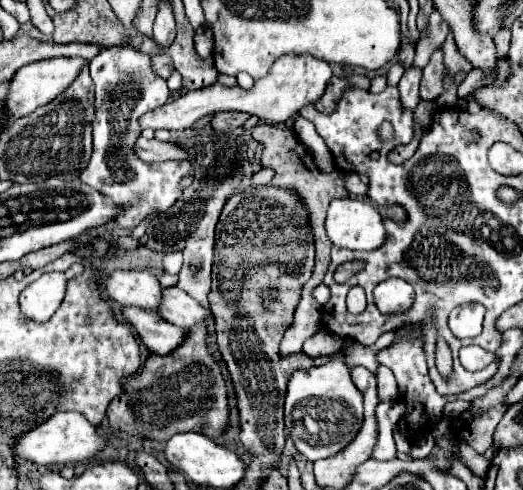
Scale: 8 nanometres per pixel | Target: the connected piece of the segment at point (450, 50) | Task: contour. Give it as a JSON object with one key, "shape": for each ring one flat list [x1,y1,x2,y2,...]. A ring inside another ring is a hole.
{"shape":[[448,36,448,38,446,38,446,42,444,42,444,46,442,46,442,52,444,52,444,66,446,66,446,74,448,74,448,78,450,78,450,80,452,80,456,74,460,74,460,72,464,72,464,74,466,74,466,72,470,72,470,70,472,70,470,62,458,54,456,44,454,44,454,38,452,38,452,36]]}

